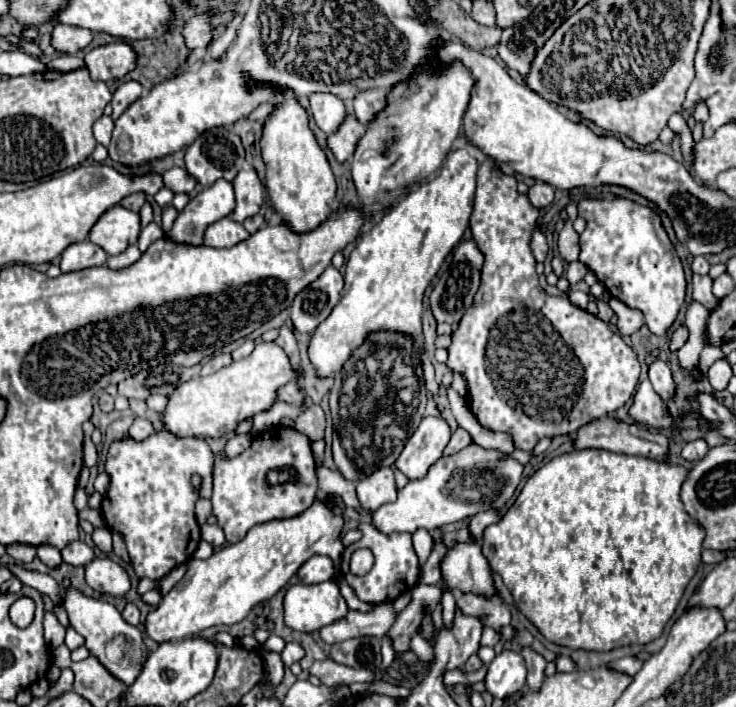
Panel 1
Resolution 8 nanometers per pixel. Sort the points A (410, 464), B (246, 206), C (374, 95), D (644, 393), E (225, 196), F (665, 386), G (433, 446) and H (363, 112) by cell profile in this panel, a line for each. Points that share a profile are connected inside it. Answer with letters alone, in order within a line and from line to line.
A G
B
C H
D
E
F

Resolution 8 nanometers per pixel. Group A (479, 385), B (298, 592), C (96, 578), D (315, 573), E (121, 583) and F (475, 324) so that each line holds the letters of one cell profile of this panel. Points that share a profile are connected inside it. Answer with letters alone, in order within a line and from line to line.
A F
B
C E
D

